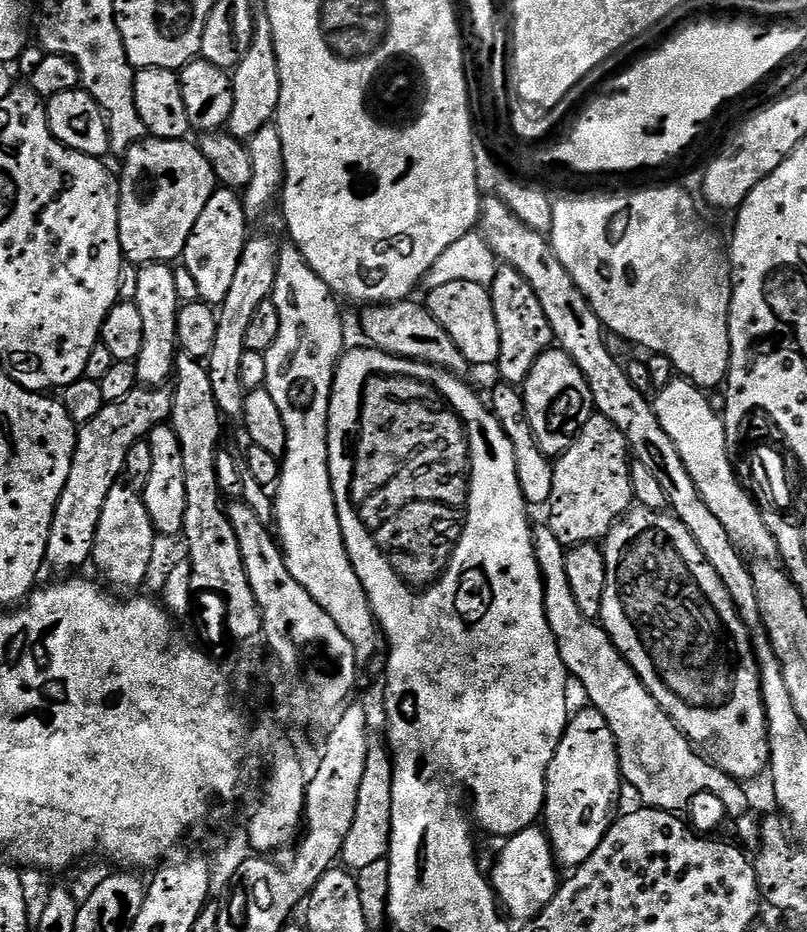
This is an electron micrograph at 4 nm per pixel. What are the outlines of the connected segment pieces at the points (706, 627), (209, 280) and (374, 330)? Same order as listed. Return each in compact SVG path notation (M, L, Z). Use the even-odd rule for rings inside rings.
M633 507L623 518L608 531L602 544L604 561L606 562L606 590L602 594L602 606L598 617L599 623L608 632L614 646L624 656L626 662L637 672L638 678L645 684L646 690L657 700L658 706L676 723L677 727L688 737L693 745L713 744L716 747L714 763L726 775L739 782L747 782L755 776L769 771L768 761L768 719L764 713L764 695L760 689L760 665L756 663L756 653L752 646L750 630L738 614L726 586L722 586L722 578L710 566L706 554L694 542L694 534L686 530L684 523L671 511L656 512L652 508Z
M217 187L210 202L206 202L206 210L198 214L198 222L194 222L194 230L186 242L182 265L198 284L198 294L203 303L213 306L223 304L238 271L244 245L250 239L248 223L250 217L244 210L241 193L230 188Z
M415 299L397 300L395 304L377 304L363 309L360 316L360 328L369 345L378 348L382 352L389 352L395 356L401 356L407 360L421 360L427 364L433 364L439 368L446 368L449 372L463 373L466 361L458 346L438 326L435 318L428 313L423 303L415 304Z

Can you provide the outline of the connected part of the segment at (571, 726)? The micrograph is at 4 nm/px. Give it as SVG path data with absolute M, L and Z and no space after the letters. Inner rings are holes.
M585 707L569 719L546 774L542 827L552 843L557 865L567 870L580 868L602 846L602 838L617 819L616 803L622 787L615 736L597 708Z

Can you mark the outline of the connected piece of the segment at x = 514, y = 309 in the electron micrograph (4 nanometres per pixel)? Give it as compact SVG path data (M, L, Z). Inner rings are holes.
M500 266L494 275L490 291L494 318L498 318L498 334L500 335L499 379L505 384L520 386L530 374L536 359L553 347L552 327L546 318L546 310L542 310L542 302L538 302L538 294L534 294L530 282L517 268Z

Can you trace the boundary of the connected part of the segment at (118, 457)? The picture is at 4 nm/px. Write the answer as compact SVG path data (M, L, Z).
M137 386L126 398L113 404L105 404L103 410L94 414L90 422L86 422L76 434L76 449L70 466L70 478L66 478L66 486L62 490L62 498L58 498L58 506L54 510L54 518L50 526L50 538L46 546L44 563L50 569L60 574L72 574L75 568L92 560L92 547L95 544L95 535L98 534L98 520L102 515L103 506L111 488L121 479L124 472L124 463L130 450L158 424L172 419L172 392L167 387L157 386L146 388Z

